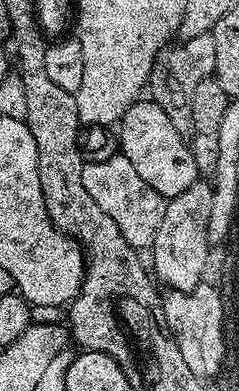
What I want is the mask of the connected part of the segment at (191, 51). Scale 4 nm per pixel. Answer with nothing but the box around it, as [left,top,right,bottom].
[147,33,215,140]

